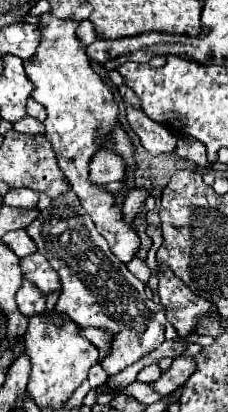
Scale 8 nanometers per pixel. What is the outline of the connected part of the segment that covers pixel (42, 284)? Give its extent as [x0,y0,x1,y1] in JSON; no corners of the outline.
[21,252,61,296]

